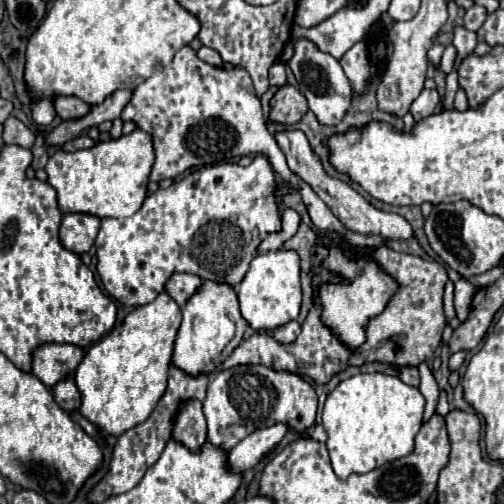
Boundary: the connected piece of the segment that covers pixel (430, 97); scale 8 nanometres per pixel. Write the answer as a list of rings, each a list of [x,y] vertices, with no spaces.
[[[424,89],[410,107],[414,121],[418,123],[418,119],[426,119],[426,115],[432,115],[438,109],[438,103],[440,103],[440,93],[436,89],[432,89],[432,91]]]

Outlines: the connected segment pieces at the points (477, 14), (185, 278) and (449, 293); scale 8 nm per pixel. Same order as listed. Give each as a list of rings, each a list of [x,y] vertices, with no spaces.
[[[472,5],[466,15],[464,15],[464,27],[470,31],[478,31],[482,27],[482,23],[486,21],[486,9],[480,5]]]
[[[174,273],[174,275],[170,277],[170,281],[166,283],[166,291],[168,291],[168,295],[170,295],[180,307],[184,307],[186,301],[200,289],[200,285],[202,285],[202,281],[200,281],[200,277],[196,277],[196,275]]]
[[[452,281],[446,283],[446,291],[444,291],[444,311],[446,311],[446,317],[448,319],[456,317],[456,309],[454,309],[454,283]]]

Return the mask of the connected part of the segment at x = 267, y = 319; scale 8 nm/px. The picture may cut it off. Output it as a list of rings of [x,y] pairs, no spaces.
[[[268,251],[258,255],[246,273],[246,277],[234,287],[238,301],[240,301],[240,311],[246,323],[252,327],[252,331],[274,331],[288,321],[294,321],[300,313],[300,301],[302,301],[302,291],[300,291],[300,259],[296,251]]]

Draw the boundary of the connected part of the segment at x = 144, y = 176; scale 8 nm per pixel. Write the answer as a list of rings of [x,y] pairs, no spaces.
[[[134,129],[130,135],[122,135],[118,139],[108,139],[100,141],[90,149],[82,151],[62,151],[58,149],[50,159],[48,159],[48,183],[56,189],[58,193],[58,205],[62,213],[88,213],[96,217],[130,217],[134,215],[148,191],[148,175],[154,165],[154,145],[150,135],[142,129]]]

